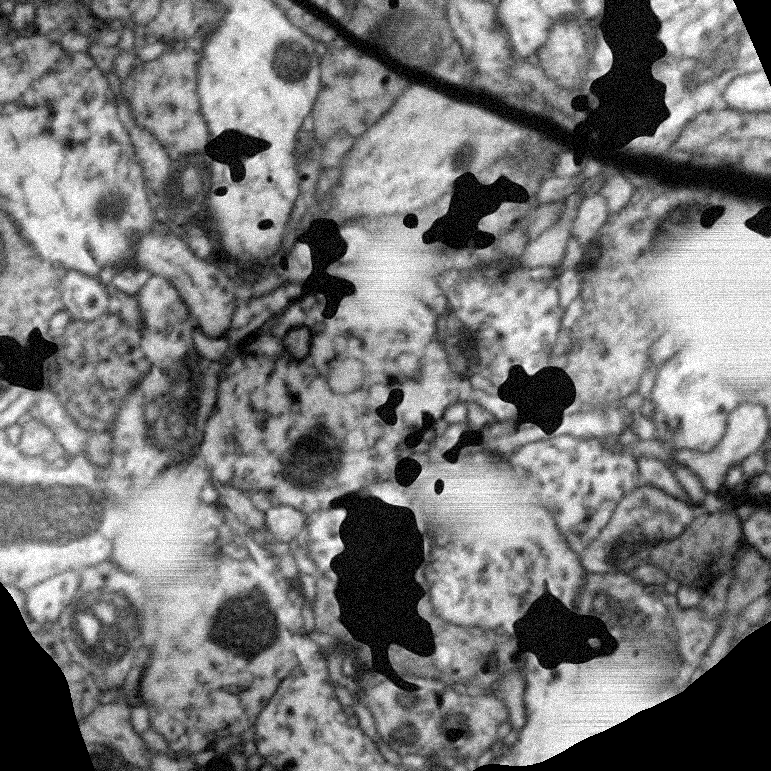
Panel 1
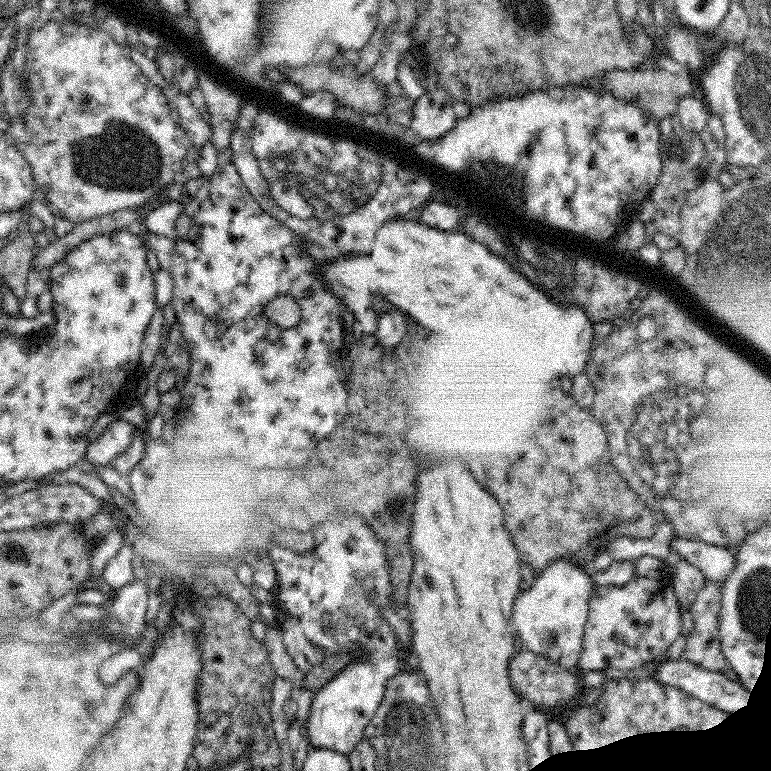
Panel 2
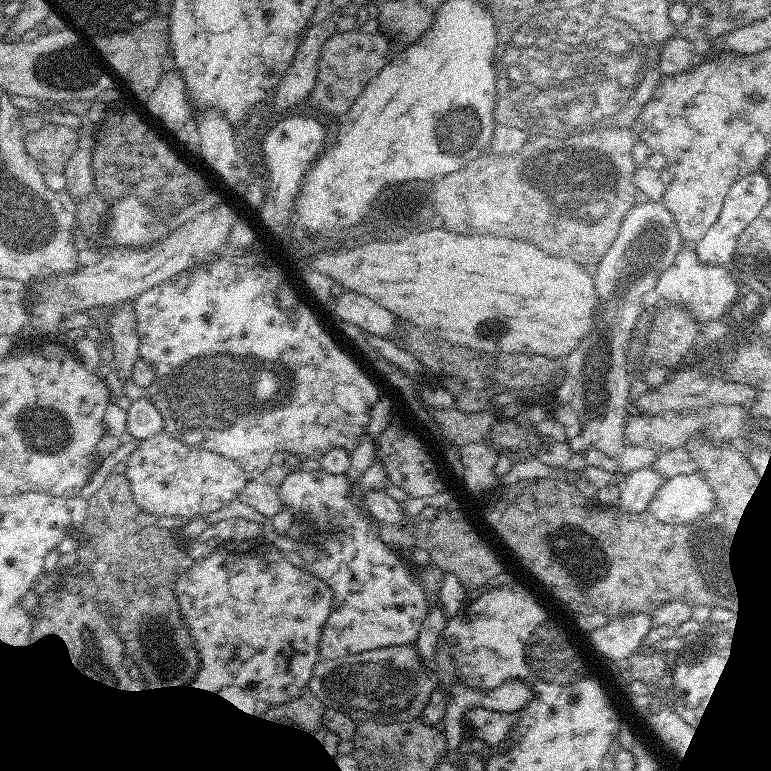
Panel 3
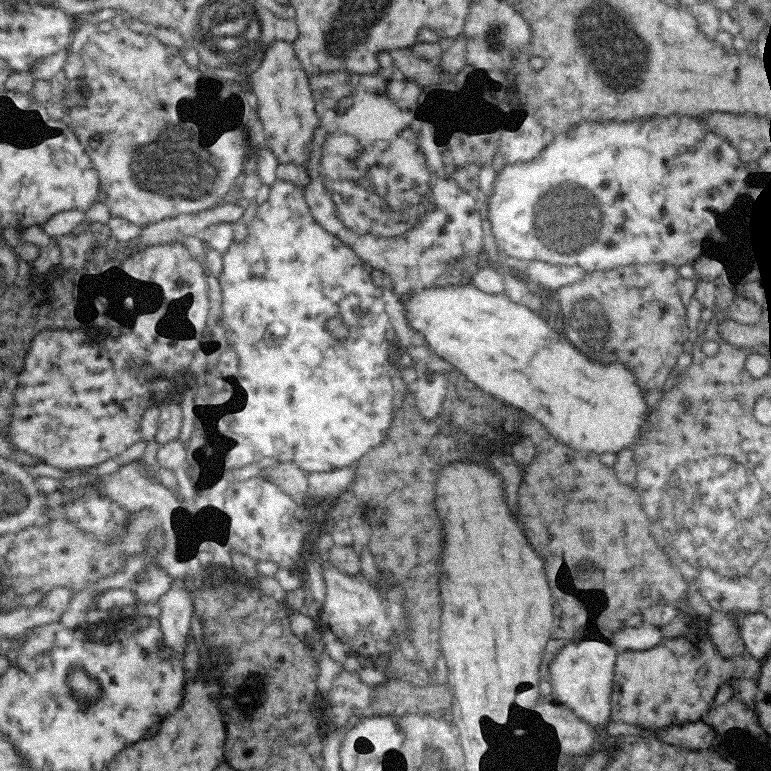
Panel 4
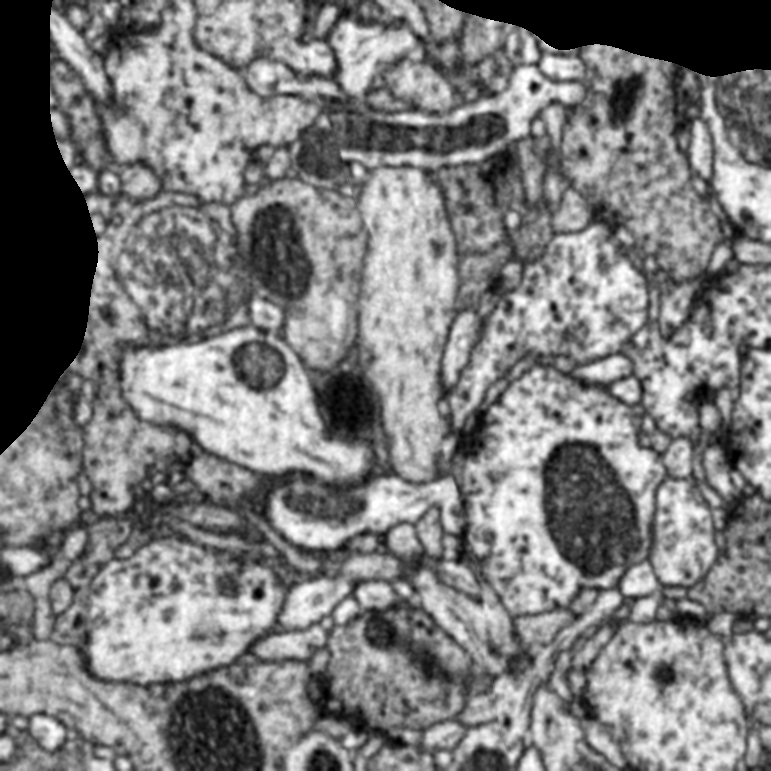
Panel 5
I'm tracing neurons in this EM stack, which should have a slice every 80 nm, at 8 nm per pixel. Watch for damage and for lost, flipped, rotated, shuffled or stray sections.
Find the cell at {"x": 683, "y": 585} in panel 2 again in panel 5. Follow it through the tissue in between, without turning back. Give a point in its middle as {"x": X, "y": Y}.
{"x": 138, "y": 183}

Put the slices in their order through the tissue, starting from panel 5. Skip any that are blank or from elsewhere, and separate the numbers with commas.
5, 3, 1, 4, 2

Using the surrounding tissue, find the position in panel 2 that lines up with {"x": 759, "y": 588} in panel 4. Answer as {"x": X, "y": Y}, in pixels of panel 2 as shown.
{"x": 722, "y": 518}

